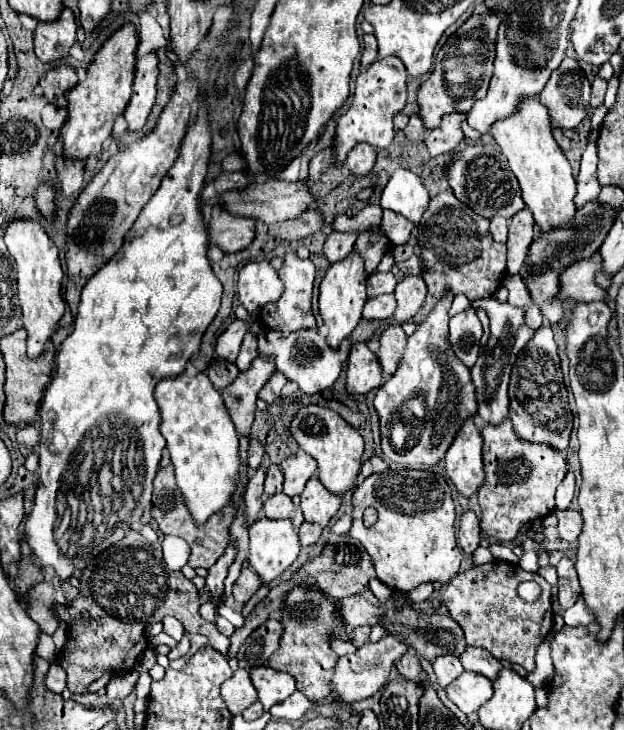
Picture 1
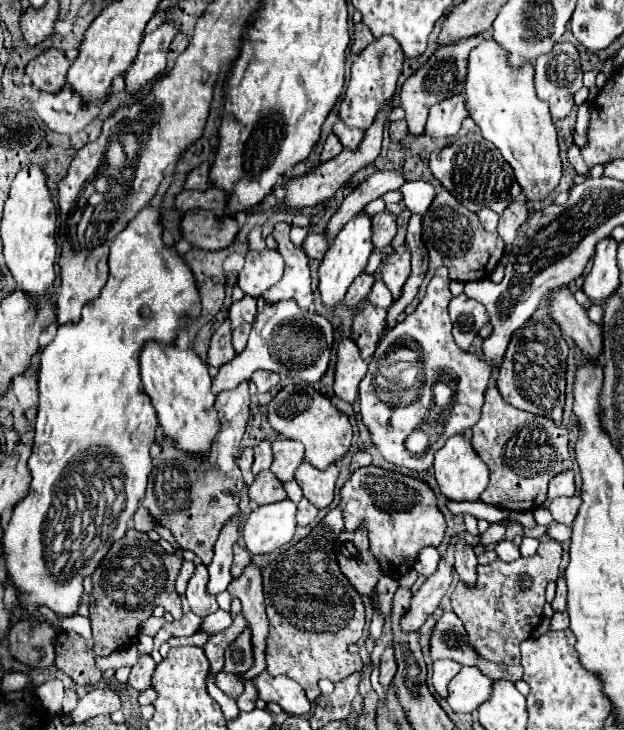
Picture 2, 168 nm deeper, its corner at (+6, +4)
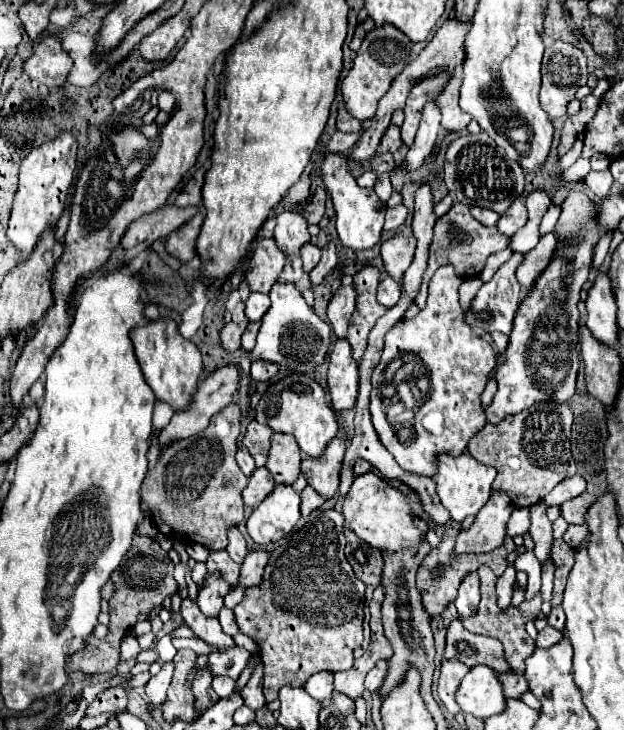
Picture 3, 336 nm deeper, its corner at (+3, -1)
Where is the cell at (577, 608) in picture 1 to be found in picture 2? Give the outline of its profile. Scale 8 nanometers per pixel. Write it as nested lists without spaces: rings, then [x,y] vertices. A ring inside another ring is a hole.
[[[554,612],[550,618],[550,630],[558,632],[558,630],[566,630],[568,628],[568,614],[566,612]]]

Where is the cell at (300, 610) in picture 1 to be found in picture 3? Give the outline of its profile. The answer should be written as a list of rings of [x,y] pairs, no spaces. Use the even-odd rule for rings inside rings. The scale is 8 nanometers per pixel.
[[[329,509],[323,511],[317,519],[307,521],[305,527],[281,539],[271,551],[269,563],[265,567],[263,583],[245,591],[243,601],[233,609],[239,629],[257,639],[263,647],[265,663],[265,683],[263,693],[267,701],[277,699],[277,693],[283,685],[303,687],[313,673],[319,671],[347,671],[353,667],[353,649],[363,643],[363,601],[365,585],[355,577],[345,553],[345,535],[343,535],[343,513]]]

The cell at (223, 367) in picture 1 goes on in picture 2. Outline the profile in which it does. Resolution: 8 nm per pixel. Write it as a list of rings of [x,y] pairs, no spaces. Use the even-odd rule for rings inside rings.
[[[226,318],[212,334],[212,342],[210,342],[210,350],[208,350],[208,364],[218,368],[218,366],[230,362],[234,356],[236,356],[236,352],[232,346],[232,326]]]

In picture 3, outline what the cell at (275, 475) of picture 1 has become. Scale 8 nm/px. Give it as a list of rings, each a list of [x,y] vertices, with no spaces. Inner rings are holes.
[[[251,421],[243,439],[243,445],[247,447],[247,451],[253,455],[257,467],[265,467],[267,465],[267,455],[269,455],[269,439],[271,439],[273,431],[267,425],[261,425],[257,421]]]

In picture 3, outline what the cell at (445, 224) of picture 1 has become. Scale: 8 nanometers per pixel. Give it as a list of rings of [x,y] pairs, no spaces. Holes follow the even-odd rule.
[[[453,203],[453,207],[443,217],[439,217],[437,223],[435,223],[435,235],[433,235],[433,243],[431,243],[431,253],[435,257],[435,267],[427,273],[427,277],[423,277],[423,287],[419,289],[419,295],[415,299],[417,307],[419,309],[425,307],[427,285],[429,285],[429,279],[431,279],[431,275],[435,273],[435,269],[439,265],[451,263],[459,277],[477,277],[483,271],[487,257],[497,253],[497,251],[507,249],[507,245],[509,245],[509,237],[501,235],[497,231],[497,227],[483,227],[479,221],[473,219],[473,215],[471,215],[467,205]]]

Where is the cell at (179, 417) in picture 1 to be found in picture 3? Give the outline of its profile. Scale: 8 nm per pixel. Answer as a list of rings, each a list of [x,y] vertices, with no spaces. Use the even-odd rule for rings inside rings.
[[[167,319],[151,321],[147,327],[137,327],[131,331],[131,339],[135,345],[135,355],[139,359],[145,381],[155,391],[155,397],[161,403],[171,405],[175,413],[187,411],[193,405],[193,393],[199,387],[203,377],[203,359],[195,343],[183,339],[177,331],[177,325]]]

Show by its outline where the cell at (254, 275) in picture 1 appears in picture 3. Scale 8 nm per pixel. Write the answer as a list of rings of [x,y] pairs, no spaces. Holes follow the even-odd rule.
[[[263,239],[255,253],[249,259],[249,269],[245,273],[245,281],[251,291],[269,293],[277,283],[285,265],[285,255],[279,251],[275,239]]]

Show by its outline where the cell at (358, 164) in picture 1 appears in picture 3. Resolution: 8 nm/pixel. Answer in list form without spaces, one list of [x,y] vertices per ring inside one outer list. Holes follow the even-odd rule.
[[[339,109],[337,129],[343,131],[343,133],[361,133],[363,131],[363,125],[357,119],[353,119],[345,109]]]

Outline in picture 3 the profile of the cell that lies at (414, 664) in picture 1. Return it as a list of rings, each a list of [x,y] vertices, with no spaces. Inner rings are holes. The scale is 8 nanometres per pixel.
[[[379,661],[379,663],[367,673],[367,677],[365,677],[365,689],[371,691],[371,693],[375,693],[375,691],[383,685],[385,675],[387,675],[387,661]]]

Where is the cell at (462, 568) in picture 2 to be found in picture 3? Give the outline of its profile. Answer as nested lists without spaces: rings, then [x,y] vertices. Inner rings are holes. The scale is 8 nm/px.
[[[471,571],[469,575],[463,577],[463,581],[459,585],[459,595],[455,599],[455,607],[457,607],[459,615],[467,617],[477,611],[477,605],[479,605],[479,575],[475,571]]]

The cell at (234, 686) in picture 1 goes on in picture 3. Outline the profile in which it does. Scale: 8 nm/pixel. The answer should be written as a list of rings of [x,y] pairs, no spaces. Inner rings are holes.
[[[215,677],[215,679],[213,679],[213,689],[215,689],[215,693],[217,693],[219,697],[231,695],[233,687],[235,687],[235,681],[233,681],[231,677]]]

